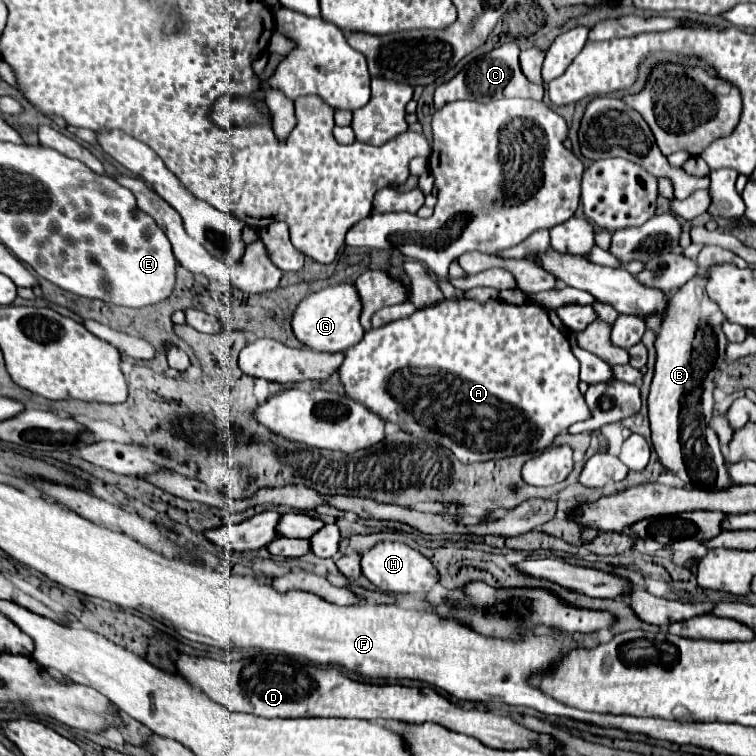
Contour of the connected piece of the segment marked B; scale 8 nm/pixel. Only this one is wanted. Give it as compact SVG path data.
M697 272L689 284L681 286L669 298L669 308L655 340L657 364L649 394L651 440L659 462L685 484L713 490L733 484L725 460L719 454L719 438L709 426L715 404L715 374L725 360L727 348L727 336L721 328L723 322L723 312L705 292L705 272Z

